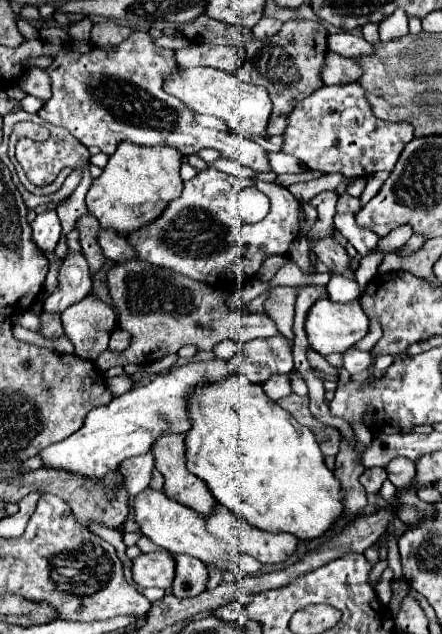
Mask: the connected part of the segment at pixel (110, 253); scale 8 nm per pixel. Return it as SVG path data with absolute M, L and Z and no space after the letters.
M102 229L98 231L98 245L102 247L102 253L110 261L126 261L134 257L134 249L128 241L120 239L120 233L112 229Z

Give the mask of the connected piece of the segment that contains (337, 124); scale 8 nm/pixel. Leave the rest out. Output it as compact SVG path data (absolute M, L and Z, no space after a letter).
M344 83L320 87L296 105L288 115L282 151L298 157L312 171L368 177L376 171L392 171L408 141L412 141L412 125L406 121L390 123L374 117L364 97L364 89L358 83Z

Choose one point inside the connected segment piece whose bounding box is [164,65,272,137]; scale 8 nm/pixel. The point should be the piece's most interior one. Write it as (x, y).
(245, 107)

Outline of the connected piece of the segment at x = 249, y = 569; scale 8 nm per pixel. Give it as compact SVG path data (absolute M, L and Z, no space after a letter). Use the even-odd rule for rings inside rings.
M242 555L240 558L240 569L246 575L260 574L263 564L249 555Z

